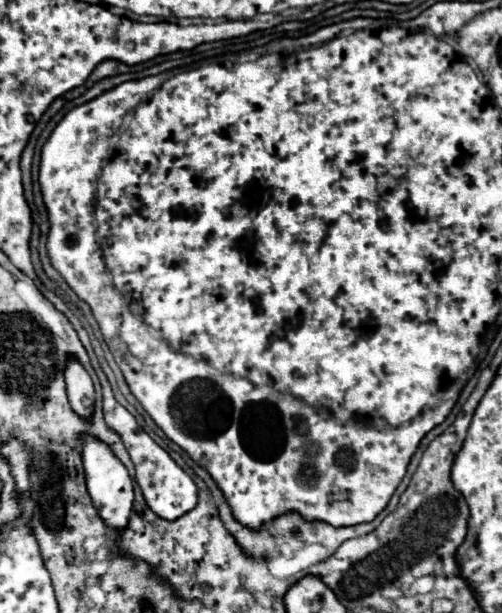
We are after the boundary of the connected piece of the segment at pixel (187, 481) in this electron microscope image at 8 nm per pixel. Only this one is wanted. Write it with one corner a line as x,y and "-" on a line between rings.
45,288
45,298
47,298
57,310
61,310
61,312
69,318
69,322
71,322
73,328
77,330
77,334
79,334
85,350
89,352
91,366
93,366
95,372
99,374
101,386
103,386
103,414
105,414
105,422
107,422
107,426
111,426
111,430
115,430
115,434
119,434
119,438
123,440
123,444
125,444
125,448
127,448
127,452
129,452
129,456
131,456
131,460
133,460
133,464
135,464
135,472
137,472
135,478
137,478
137,484
139,484
139,488
141,488
141,492
143,492
145,502
149,504
149,508
151,508
157,516
161,516
161,518
165,518
165,520
175,520
175,518
183,516
185,512
189,512
191,508
195,508
195,504
197,504
197,486
195,486
195,482
173,462
173,458
171,458
161,446
157,446
157,444
153,442
153,438
151,438
149,434
141,434
139,424
135,422
135,418
113,398
111,386
109,386
109,382
105,380
105,376
103,376
103,372
101,372
101,368
99,368
99,364
97,364
97,358
95,358
95,354
93,354
89,336
87,336
85,328
81,326
79,318
65,306
65,302
63,302
59,296
55,296
55,294
49,292
47,288

